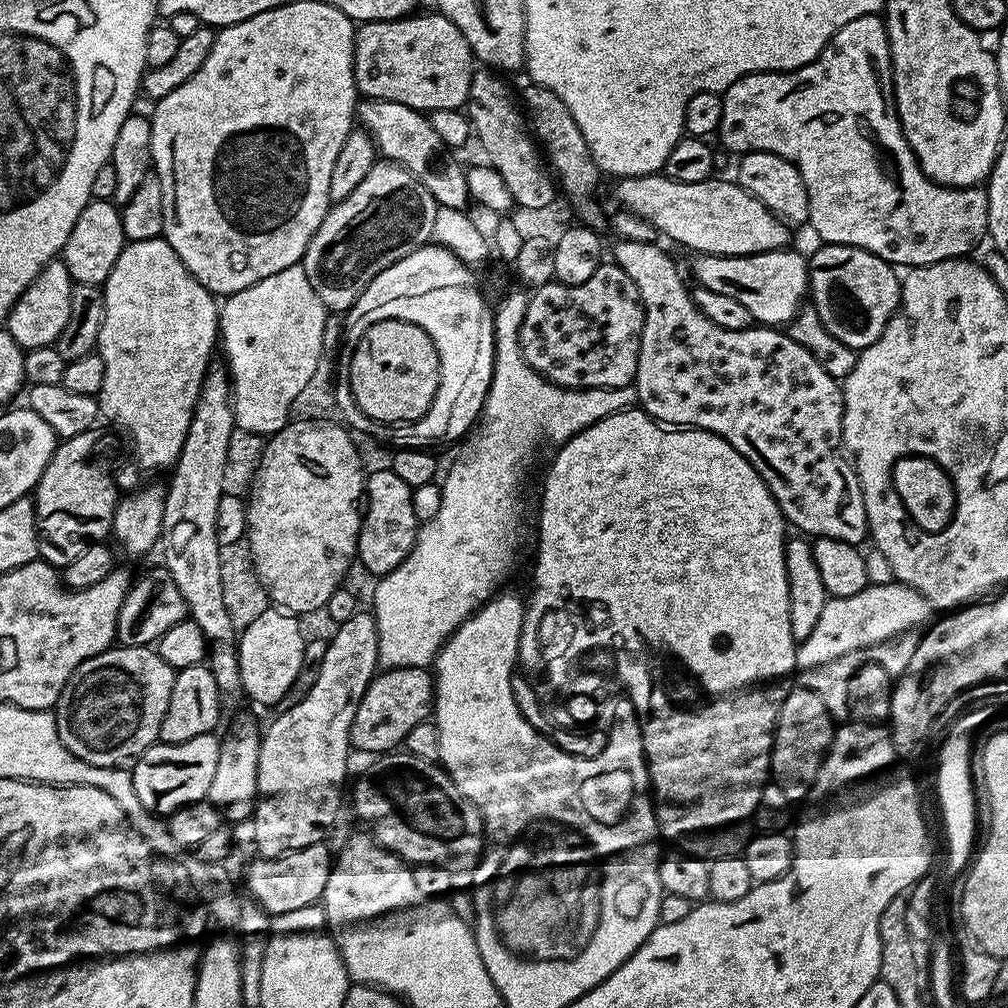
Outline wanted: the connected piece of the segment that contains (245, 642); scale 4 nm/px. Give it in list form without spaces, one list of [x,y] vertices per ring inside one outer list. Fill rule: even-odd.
[[[268,606],[238,636],[236,653],[245,697],[256,704],[276,704],[279,700],[283,701],[302,670],[305,643],[306,637],[300,628],[299,619],[279,607]]]

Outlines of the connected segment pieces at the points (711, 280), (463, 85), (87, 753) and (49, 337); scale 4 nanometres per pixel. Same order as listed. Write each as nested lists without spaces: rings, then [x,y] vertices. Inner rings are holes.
[[[779,248],[773,252],[759,252],[749,256],[705,256],[696,254],[692,259],[692,276],[695,283],[706,290],[715,290],[718,294],[727,294],[750,310],[753,321],[764,326],[784,326],[789,320],[795,320],[808,296],[808,262],[805,253],[792,252],[788,248]]]
[[[413,14],[394,22],[370,22],[359,25],[354,42],[354,78],[356,91],[369,100],[402,102],[414,110],[429,114],[438,110],[463,109],[468,103],[474,57],[462,30],[439,14],[420,16]]]
[[[113,646],[79,661],[69,674],[54,709],[58,734],[66,750],[94,766],[120,766],[135,761],[160,739],[162,718],[166,714],[166,706],[170,706],[170,690],[174,690],[175,677],[174,669],[148,646]]]
[[[63,259],[52,260],[22,290],[18,302],[10,310],[6,321],[9,334],[18,342],[22,349],[41,348],[42,346],[53,346],[58,334],[66,327],[66,321],[70,318],[70,294],[72,293],[73,278],[70,270],[64,265]]]

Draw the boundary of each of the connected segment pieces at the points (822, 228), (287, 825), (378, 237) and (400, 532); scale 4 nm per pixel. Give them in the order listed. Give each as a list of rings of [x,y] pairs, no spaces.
[[[879,15],[863,16],[862,18],[854,18],[854,22],[846,22],[846,26],[842,26],[842,30],[838,30],[838,34],[834,34],[834,38],[829,42],[820,53],[810,61],[806,66],[795,68],[789,72],[755,72],[749,76],[744,76],[738,82],[734,82],[722,93],[724,97],[724,105],[722,106],[722,122],[720,123],[720,131],[718,139],[735,154],[743,154],[745,152],[769,152],[770,154],[778,154],[782,158],[786,158],[798,170],[798,174],[802,174],[802,182],[806,186],[806,194],[808,195],[808,224],[821,237],[819,238],[826,244],[849,244],[855,248],[866,250],[870,254],[874,254],[878,258],[882,258],[893,266],[901,266],[905,269],[921,268],[927,264],[934,262],[942,262],[943,260],[958,260],[969,255],[968,252],[981,239],[982,241],[988,234],[988,193],[983,187],[977,186],[974,188],[947,188],[941,184],[935,184],[926,174],[920,169],[920,163],[916,160],[916,155],[912,152],[912,147],[906,142],[904,131],[900,125],[900,119],[896,113],[896,93],[892,90],[892,59],[890,58],[890,42],[888,41],[888,31],[884,25],[883,19]]]
[[[358,610],[346,622],[337,625],[332,639],[318,666],[315,682],[300,702],[288,706],[270,726],[263,731],[259,748],[258,786],[256,806],[250,817],[252,840],[261,857],[281,856],[306,846],[314,846],[325,839],[328,827],[340,812],[342,788],[348,770],[348,752],[351,753],[349,731],[353,726],[358,702],[376,675],[377,624],[373,613]]]
[[[377,162],[370,170],[370,174],[366,174],[366,178],[362,178],[362,182],[358,182],[358,187],[351,191],[345,200],[335,201],[329,207],[326,218],[322,218],[322,226],[318,226],[314,238],[310,238],[310,246],[306,250],[302,266],[306,270],[306,278],[310,278],[310,286],[314,286],[314,294],[318,294],[318,298],[322,298],[324,307],[336,314],[347,312],[352,307],[352,303],[360,297],[364,287],[378,274],[382,274],[382,270],[386,270],[386,266],[394,266],[394,262],[406,258],[406,254],[410,254],[414,250],[421,248],[424,244],[429,243],[432,240],[437,207],[436,199],[430,194],[430,190],[426,190],[426,186],[422,186],[422,182],[414,179],[405,168],[401,168],[395,162]]]
[[[391,469],[366,476],[366,507],[360,520],[360,537],[356,543],[358,560],[377,578],[392,572],[410,554],[416,545],[418,519],[416,504],[412,501],[414,489]]]

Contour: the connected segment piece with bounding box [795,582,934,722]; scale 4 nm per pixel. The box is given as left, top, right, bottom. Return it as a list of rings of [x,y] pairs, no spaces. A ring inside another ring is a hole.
[[[893,582],[891,584],[871,584],[858,594],[850,594],[850,598],[831,597],[826,606],[822,606],[822,615],[818,617],[818,626],[810,633],[810,638],[799,641],[796,650],[795,675],[800,676],[799,687],[809,688],[818,698],[822,698],[822,706],[831,714],[833,721],[844,722],[848,714],[848,683],[850,678],[865,664],[882,666],[892,677],[901,676],[910,666],[910,658],[914,650],[918,650],[918,642],[928,631],[934,620],[932,603],[921,592],[911,588],[909,584]]]

